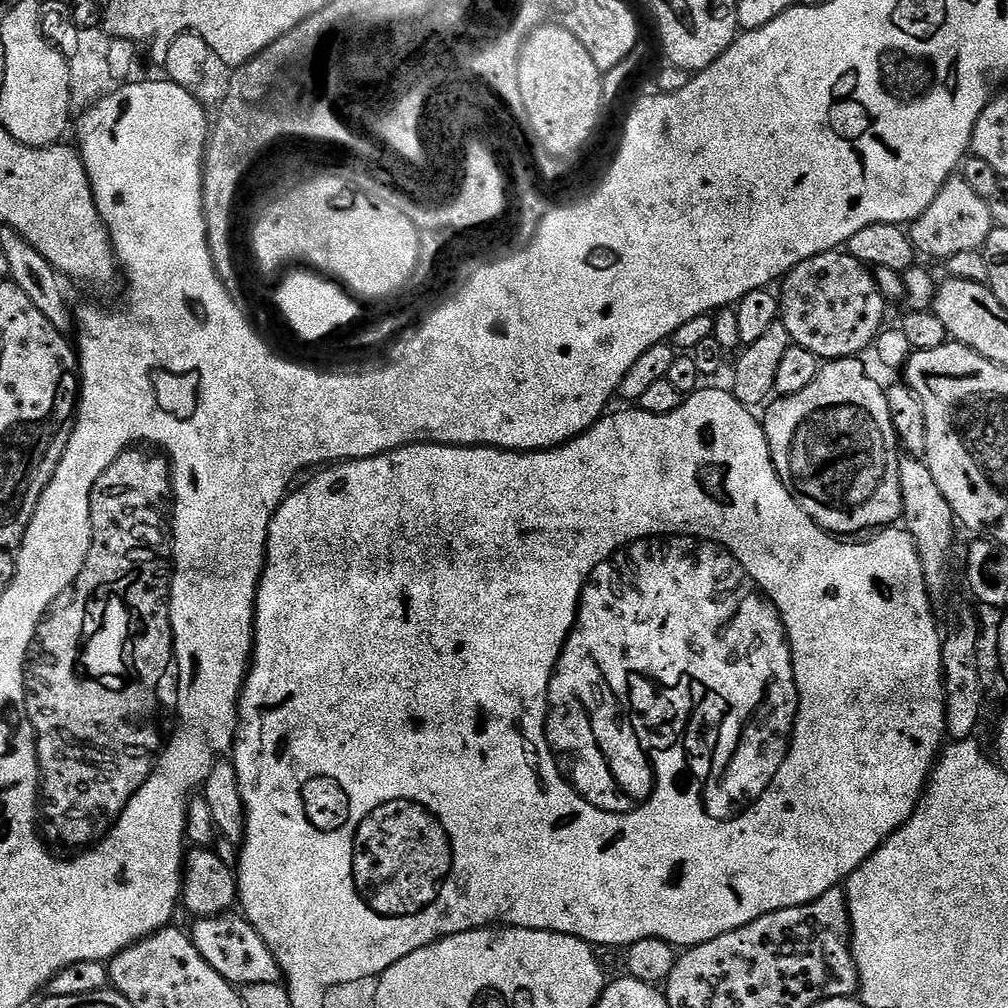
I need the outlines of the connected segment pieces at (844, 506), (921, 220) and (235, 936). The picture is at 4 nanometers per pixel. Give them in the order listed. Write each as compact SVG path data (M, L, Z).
M849 358L821 363L814 382L810 382L806 390L773 399L763 409L762 415L770 458L778 478L786 490L790 490L794 502L810 514L819 528L825 528L841 538L851 537L851 532L867 533L895 525L903 514L902 486L899 485L901 443L887 404L885 385L880 385L864 369L862 361Z
M954 174L938 190L938 198L930 202L926 214L912 221L910 235L912 245L921 257L947 262L954 254L963 254L965 250L975 252L983 249L986 238L994 227L989 201L983 200L966 182L963 175Z
M225 914L222 916L201 916L190 928L190 935L198 954L222 974L222 978L229 980L234 986L247 986L256 983L280 984L282 977L280 967L270 954L264 939L254 930L254 926L243 915Z

